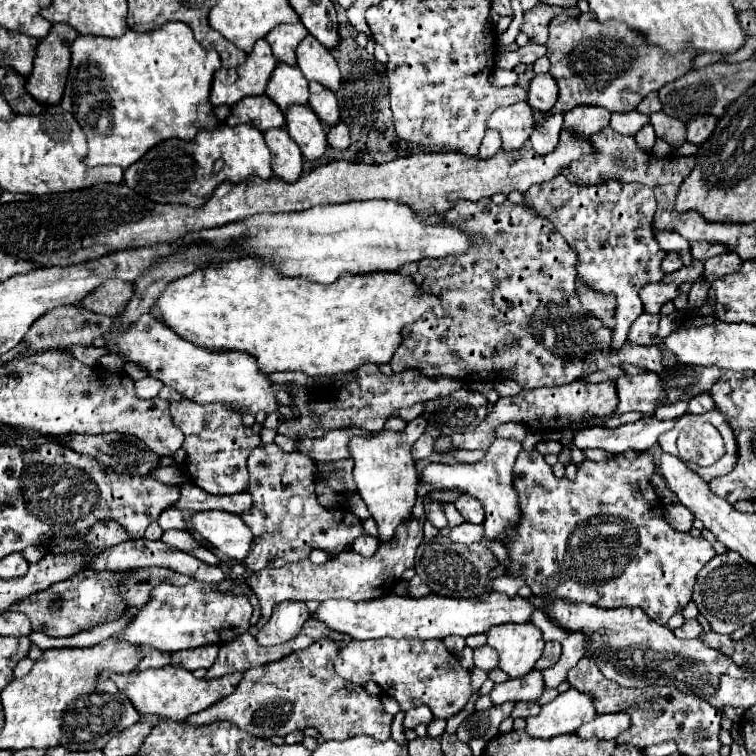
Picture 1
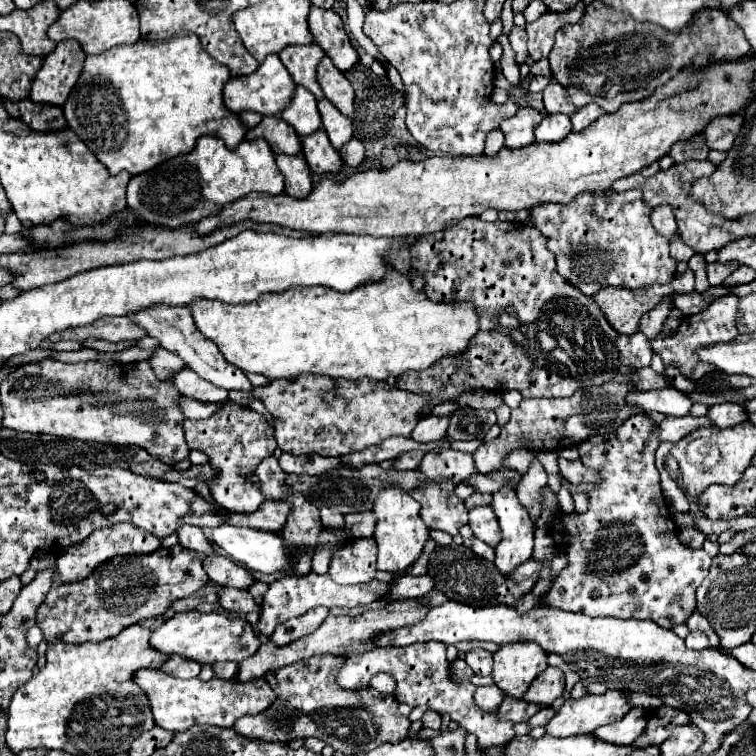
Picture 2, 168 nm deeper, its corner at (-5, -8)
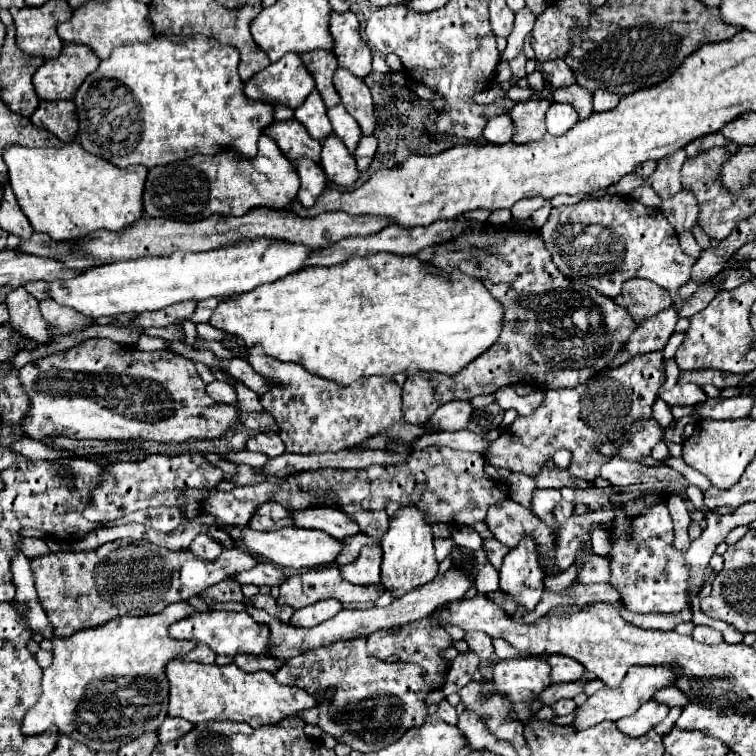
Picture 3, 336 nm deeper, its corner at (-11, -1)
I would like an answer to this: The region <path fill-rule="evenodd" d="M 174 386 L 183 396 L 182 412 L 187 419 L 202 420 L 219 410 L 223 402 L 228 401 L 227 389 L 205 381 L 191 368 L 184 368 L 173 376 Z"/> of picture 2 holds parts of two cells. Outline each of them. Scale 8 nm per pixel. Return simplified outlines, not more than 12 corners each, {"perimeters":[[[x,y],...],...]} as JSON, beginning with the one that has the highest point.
{"perimeters":[[[191,368],[173,376],[184,397],[228,401],[227,389],[205,381]],[[184,396],[182,412],[187,419],[211,417],[223,402],[207,403]]]}

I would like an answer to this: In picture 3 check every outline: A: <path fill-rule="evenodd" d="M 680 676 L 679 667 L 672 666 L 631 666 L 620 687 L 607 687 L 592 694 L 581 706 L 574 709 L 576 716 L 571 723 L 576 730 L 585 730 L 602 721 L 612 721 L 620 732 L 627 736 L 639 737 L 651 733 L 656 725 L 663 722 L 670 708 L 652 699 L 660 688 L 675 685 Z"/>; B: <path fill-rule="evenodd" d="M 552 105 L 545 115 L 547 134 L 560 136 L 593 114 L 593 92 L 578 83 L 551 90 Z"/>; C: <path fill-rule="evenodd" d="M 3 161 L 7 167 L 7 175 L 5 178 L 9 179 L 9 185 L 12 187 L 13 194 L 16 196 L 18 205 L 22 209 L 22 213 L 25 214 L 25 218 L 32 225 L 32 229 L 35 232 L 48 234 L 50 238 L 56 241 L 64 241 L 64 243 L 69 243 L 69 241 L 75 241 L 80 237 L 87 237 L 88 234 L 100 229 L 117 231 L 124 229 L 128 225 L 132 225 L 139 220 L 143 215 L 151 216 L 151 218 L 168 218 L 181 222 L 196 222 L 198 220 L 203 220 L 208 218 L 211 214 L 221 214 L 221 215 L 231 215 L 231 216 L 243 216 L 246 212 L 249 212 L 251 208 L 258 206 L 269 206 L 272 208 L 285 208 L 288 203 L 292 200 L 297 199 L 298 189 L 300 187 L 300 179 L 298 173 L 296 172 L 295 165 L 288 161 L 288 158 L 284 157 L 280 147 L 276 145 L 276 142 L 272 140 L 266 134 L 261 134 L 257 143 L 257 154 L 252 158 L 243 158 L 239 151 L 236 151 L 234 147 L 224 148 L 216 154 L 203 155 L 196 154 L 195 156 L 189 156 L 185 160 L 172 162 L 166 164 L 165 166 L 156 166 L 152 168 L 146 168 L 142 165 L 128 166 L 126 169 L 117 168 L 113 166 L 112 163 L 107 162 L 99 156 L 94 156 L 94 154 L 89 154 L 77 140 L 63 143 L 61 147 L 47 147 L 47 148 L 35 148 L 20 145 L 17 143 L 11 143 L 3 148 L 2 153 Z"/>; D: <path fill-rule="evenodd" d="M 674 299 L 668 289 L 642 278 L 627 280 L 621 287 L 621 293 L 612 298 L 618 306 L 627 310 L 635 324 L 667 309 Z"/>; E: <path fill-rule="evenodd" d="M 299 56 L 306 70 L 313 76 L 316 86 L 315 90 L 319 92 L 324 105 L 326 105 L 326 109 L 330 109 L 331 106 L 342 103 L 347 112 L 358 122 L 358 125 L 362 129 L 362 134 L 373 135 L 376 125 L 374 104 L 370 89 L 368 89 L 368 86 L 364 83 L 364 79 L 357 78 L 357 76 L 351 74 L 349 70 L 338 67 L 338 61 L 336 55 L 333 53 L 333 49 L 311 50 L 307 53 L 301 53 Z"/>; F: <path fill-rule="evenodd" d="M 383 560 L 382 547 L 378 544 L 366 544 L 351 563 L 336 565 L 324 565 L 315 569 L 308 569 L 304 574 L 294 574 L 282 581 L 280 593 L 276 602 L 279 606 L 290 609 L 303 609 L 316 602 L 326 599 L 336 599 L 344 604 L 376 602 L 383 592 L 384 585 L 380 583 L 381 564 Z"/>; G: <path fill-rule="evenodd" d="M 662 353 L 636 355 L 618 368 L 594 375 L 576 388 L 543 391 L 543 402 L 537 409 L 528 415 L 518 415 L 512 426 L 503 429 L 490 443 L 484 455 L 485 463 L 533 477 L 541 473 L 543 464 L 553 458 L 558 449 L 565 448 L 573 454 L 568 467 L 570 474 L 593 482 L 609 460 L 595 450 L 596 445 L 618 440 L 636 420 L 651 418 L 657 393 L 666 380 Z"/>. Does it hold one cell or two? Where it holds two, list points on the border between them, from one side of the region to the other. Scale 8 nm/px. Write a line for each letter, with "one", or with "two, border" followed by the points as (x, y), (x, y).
A: two, border (651, 699), (644, 701), (631, 714), (625, 715), (615, 723)
B: two, border (552, 101), (569, 103), (576, 110), (579, 119)
C: two, border (149, 168), (146, 171), (141, 195), (143, 214)
D: one
E: two, border (337, 66), (332, 74), (332, 83), (341, 102)
F: two, border (339, 567), (338, 571), (340, 574), (351, 583), (379, 583)
G: one

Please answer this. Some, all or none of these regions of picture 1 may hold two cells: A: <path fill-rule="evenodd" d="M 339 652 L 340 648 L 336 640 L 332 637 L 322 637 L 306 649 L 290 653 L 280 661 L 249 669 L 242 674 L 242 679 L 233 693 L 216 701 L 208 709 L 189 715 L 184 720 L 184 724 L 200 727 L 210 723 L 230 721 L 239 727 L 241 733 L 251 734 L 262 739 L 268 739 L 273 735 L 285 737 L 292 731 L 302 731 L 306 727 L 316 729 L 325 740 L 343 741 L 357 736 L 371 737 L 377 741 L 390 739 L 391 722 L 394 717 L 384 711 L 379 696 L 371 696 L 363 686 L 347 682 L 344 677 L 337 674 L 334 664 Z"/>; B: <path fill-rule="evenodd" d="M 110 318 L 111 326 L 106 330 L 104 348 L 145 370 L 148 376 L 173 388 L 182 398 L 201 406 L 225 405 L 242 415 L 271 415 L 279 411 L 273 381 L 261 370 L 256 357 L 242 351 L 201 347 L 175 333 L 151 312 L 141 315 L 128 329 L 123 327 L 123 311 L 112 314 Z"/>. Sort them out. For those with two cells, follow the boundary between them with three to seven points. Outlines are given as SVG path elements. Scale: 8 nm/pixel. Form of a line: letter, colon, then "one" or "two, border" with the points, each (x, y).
A: one
B: one

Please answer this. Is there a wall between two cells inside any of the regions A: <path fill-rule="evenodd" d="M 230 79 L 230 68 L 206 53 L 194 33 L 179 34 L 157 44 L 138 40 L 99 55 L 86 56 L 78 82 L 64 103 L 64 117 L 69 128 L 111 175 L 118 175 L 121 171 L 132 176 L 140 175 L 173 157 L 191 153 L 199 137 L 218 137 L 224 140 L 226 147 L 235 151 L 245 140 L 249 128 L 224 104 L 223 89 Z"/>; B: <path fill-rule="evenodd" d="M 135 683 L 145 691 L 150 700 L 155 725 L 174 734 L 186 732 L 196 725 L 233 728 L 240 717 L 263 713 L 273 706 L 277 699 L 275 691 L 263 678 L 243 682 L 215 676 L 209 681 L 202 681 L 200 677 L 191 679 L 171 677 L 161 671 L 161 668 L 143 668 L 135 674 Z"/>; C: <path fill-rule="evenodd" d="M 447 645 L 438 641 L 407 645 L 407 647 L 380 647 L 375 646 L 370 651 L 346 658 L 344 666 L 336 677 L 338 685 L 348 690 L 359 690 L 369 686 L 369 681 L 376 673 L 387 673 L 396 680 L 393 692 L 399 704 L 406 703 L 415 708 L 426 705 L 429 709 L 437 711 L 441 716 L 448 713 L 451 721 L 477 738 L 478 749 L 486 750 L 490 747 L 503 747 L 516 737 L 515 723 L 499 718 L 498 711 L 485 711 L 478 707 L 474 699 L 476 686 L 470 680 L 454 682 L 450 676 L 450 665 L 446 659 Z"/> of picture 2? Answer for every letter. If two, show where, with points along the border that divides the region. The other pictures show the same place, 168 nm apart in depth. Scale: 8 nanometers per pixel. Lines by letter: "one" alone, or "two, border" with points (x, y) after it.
A: one
B: one
C: one

